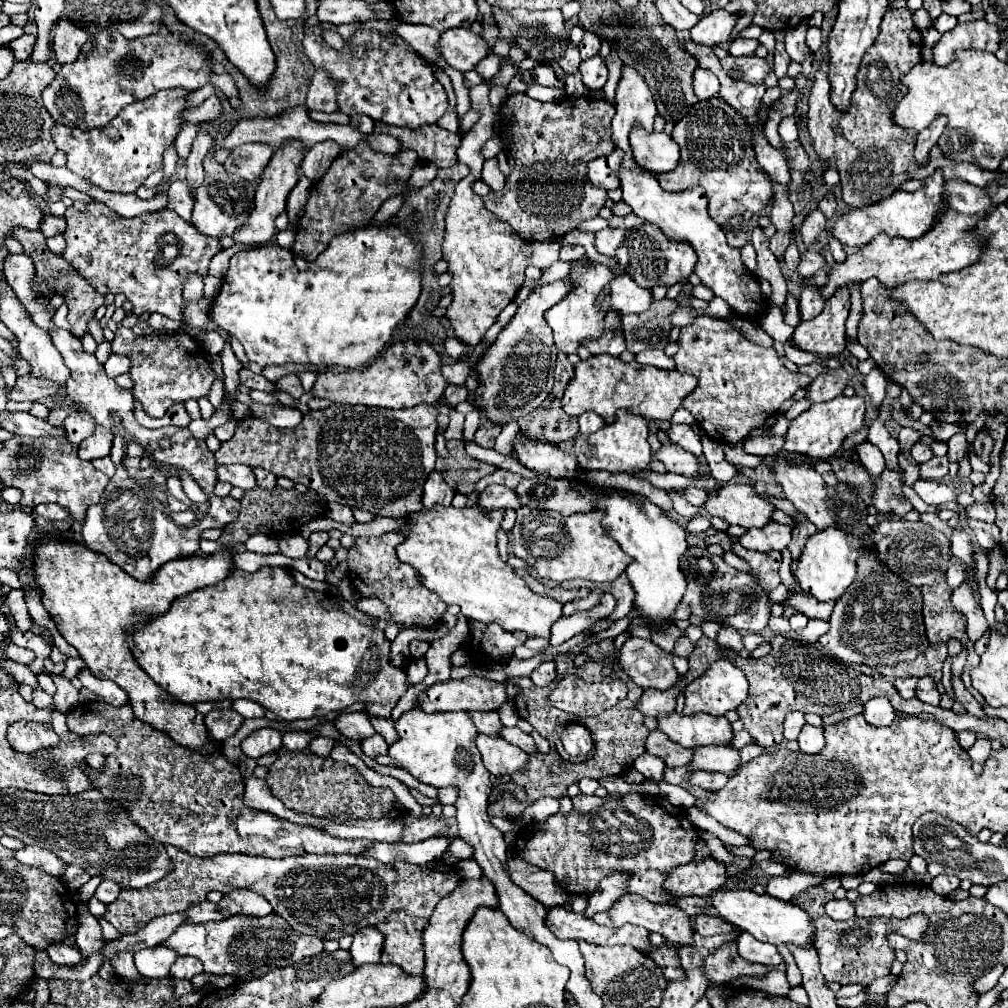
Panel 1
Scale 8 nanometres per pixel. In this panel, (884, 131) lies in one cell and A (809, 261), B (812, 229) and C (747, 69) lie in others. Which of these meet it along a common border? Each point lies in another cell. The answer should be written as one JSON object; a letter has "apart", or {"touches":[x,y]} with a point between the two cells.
{"A":"apart","B":"apart","C":"apart"}

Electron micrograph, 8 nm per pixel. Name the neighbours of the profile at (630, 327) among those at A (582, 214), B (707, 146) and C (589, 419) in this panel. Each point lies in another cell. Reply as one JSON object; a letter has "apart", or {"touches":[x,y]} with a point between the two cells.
{"A":"apart","B":"apart","C":"apart"}

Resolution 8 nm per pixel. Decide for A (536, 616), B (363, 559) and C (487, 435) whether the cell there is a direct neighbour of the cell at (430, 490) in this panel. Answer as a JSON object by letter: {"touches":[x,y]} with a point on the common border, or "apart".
{"A":{"touches":[437,506]},"B":"apart","C":"apart"}

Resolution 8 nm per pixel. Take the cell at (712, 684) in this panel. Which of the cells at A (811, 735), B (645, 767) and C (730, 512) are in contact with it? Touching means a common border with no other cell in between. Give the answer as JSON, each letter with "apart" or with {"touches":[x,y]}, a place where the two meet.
{"A":"apart","B":"apart","C":"apart"}

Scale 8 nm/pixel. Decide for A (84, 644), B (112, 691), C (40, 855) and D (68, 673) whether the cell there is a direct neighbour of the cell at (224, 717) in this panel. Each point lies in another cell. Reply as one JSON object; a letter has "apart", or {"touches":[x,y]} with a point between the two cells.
{"A":{"touches":[209,733]},"B":"apart","C":"apart","D":"apart"}

